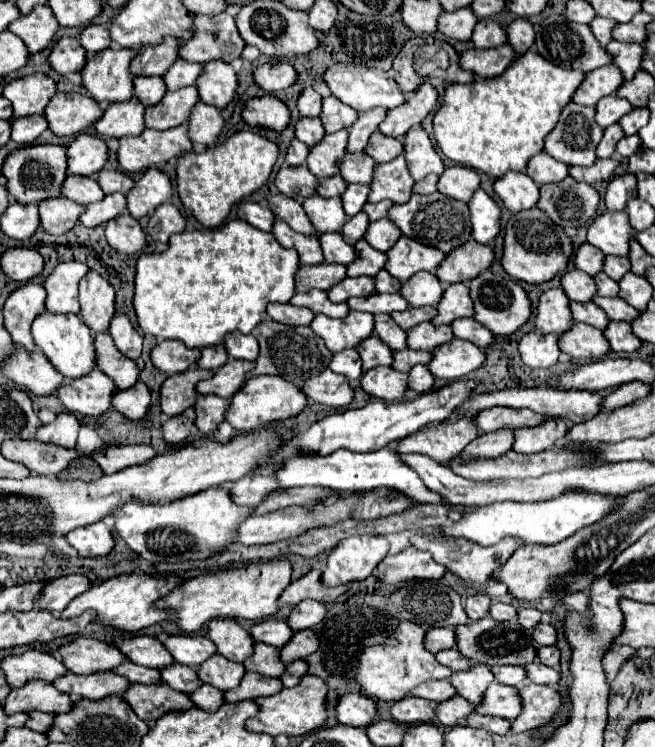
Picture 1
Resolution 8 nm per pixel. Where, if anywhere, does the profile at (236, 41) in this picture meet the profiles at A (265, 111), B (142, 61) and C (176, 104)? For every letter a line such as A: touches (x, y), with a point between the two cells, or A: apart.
A: apart
B: touches (179, 48)
C: apart

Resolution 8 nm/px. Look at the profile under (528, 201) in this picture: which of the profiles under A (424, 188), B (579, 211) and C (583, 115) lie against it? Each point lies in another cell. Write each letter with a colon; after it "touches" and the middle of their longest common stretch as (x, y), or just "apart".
A: apart
B: touches (539, 195)
C: apart

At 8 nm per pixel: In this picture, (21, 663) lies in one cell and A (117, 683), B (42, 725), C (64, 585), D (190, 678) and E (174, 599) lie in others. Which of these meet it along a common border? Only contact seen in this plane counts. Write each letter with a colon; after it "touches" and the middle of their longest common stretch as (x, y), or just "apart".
A: touches (60, 677)
B: apart
C: apart
D: apart
E: apart

